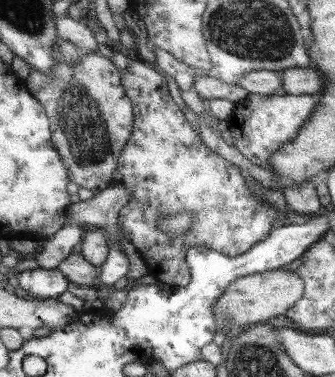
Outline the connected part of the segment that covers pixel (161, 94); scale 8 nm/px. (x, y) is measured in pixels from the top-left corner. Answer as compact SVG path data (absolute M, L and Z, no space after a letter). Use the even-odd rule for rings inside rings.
M128 59L122 71L121 82L126 96L133 105L134 123L130 137L122 147L117 161L117 169L122 175L120 182L130 193L130 201L120 210L117 223L126 233L124 239L129 241L145 262L149 281L160 281L171 288L183 287L190 281L190 267L186 263L189 249L196 246L205 247L229 257L245 254L269 235L271 221L275 219L275 213L269 206L275 211L277 209L268 202L255 201L247 193L249 189L245 189L237 166L233 167L229 161L211 152L196 135L193 135L189 123L185 121L177 105L171 101L167 81L163 75L145 67L139 61ZM181 210L189 210L194 215L190 227L183 235L165 235L162 228L158 227L158 215L168 216Z

